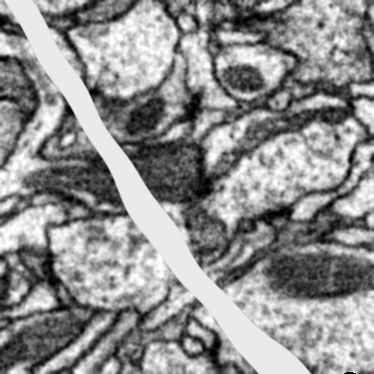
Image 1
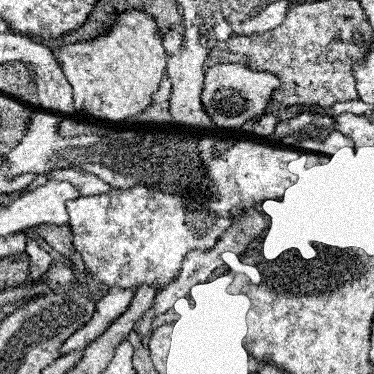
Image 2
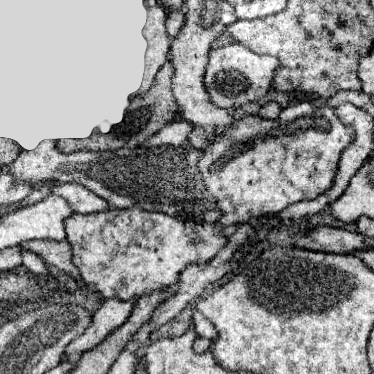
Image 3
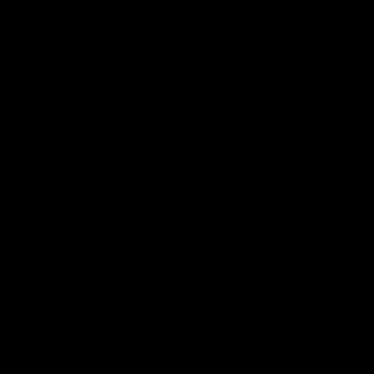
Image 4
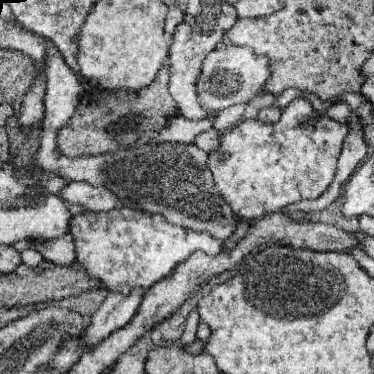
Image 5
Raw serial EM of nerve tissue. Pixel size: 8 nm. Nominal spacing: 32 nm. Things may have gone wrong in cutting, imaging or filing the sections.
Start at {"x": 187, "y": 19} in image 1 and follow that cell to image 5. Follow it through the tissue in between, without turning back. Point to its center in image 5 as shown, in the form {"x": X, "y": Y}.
{"x": 174, "y": 18}

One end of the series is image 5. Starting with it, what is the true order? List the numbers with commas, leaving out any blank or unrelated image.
5, 3, 2, 1

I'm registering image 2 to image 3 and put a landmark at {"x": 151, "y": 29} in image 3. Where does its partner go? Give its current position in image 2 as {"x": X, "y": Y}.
{"x": 147, "y": 45}

